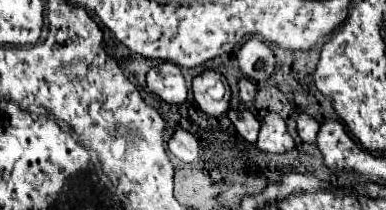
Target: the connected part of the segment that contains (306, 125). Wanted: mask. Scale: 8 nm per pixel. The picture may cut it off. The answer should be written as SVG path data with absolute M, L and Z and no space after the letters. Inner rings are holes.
M298 113L296 125L298 125L298 135L302 137L302 141L308 141L308 143L316 141L316 133L318 133L320 123L314 117L310 117L306 113Z

